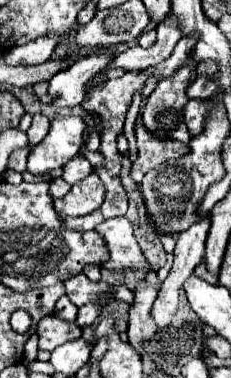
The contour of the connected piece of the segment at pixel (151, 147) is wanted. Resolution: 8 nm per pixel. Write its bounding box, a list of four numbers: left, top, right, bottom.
[131,122,189,184]

